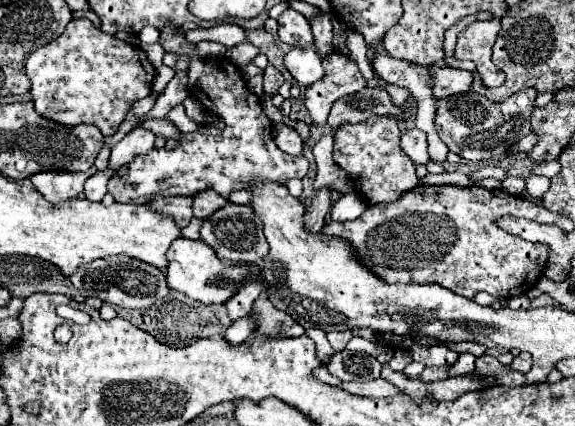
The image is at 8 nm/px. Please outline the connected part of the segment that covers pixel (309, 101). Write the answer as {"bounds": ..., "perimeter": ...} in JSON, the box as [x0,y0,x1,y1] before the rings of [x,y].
{"bounds":[304,51,368,125],"perimeter":[[[340,51],[326,53],[322,57],[322,65],[326,71],[324,81],[318,81],[318,85],[308,87],[304,99],[306,109],[316,125],[326,123],[332,101],[356,93],[368,85],[350,55],[344,55]]]}

